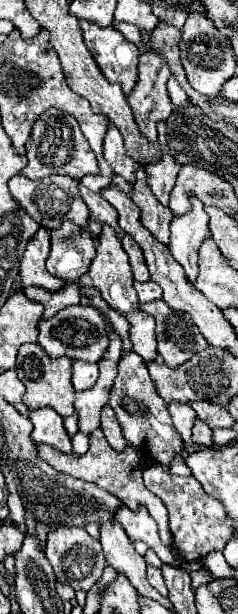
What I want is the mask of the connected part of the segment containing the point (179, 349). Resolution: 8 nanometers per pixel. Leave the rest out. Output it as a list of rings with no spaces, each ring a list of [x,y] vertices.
[[[162,299],[142,303],[140,309],[156,319],[158,353],[168,367],[178,367],[194,353],[206,349],[208,343],[188,313],[172,311]]]

